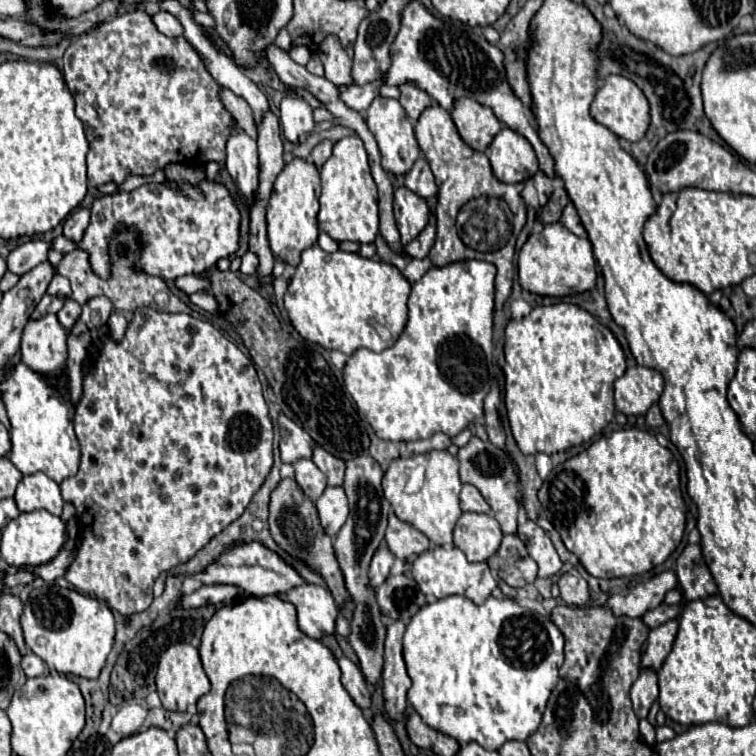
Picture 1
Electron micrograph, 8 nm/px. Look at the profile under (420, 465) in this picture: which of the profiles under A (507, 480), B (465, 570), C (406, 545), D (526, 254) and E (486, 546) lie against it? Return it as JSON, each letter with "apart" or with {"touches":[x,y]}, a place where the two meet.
{"A":{"touches":[459,470]},"B":{"touches":[444,546]},"C":{"touches":[412,525]},"D":"apart","E":{"touches":[454,527]}}

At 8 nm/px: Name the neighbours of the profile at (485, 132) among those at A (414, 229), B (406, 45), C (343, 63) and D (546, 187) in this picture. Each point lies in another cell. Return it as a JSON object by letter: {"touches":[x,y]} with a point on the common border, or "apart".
{"A":"apart","B":{"touches":[480,104]},"C":"apart","D":"apart"}

